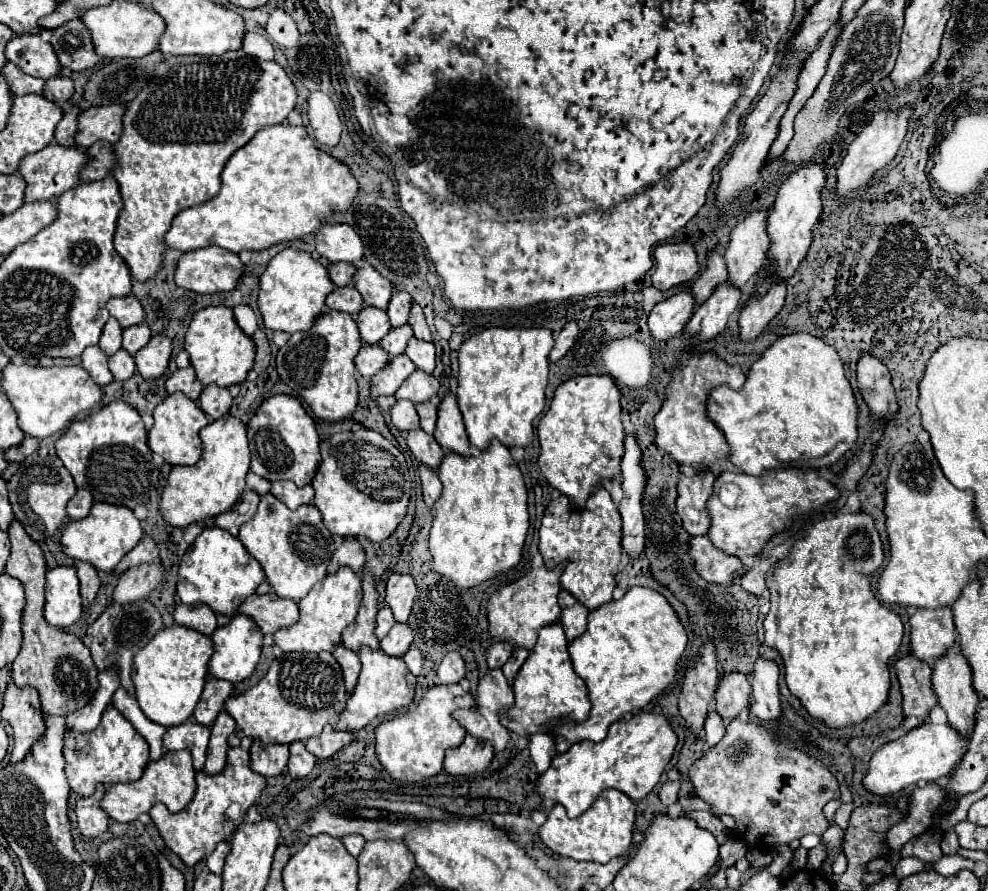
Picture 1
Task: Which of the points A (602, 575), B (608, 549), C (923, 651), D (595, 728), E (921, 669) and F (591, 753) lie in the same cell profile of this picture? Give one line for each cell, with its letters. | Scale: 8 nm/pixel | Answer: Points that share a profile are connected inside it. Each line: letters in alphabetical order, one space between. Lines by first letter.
A B
C
D
E
F

